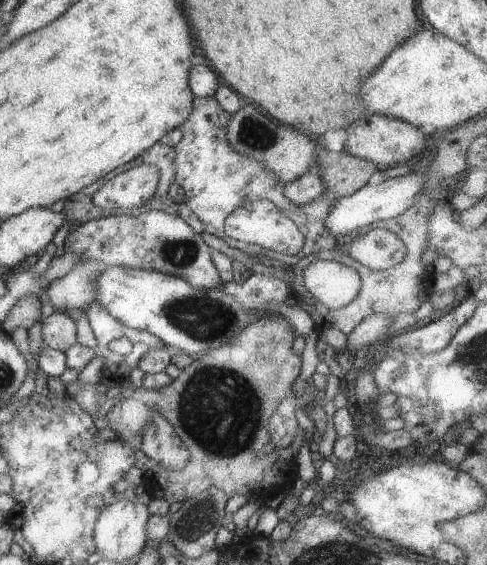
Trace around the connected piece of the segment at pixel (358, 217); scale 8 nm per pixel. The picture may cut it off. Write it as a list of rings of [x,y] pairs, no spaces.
[[[414,171],[404,176],[388,178],[379,185],[366,184],[354,194],[336,198],[336,204],[328,214],[328,218],[324,220],[324,226],[332,238],[336,238],[337,235],[345,237],[373,222],[394,218],[414,206],[418,194],[422,192],[422,186],[424,186],[424,173]]]

